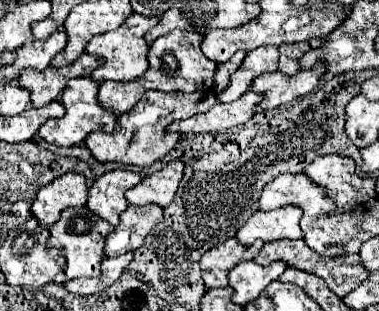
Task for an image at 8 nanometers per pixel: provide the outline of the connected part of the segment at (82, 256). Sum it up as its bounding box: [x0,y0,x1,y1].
[46,207,114,279]

